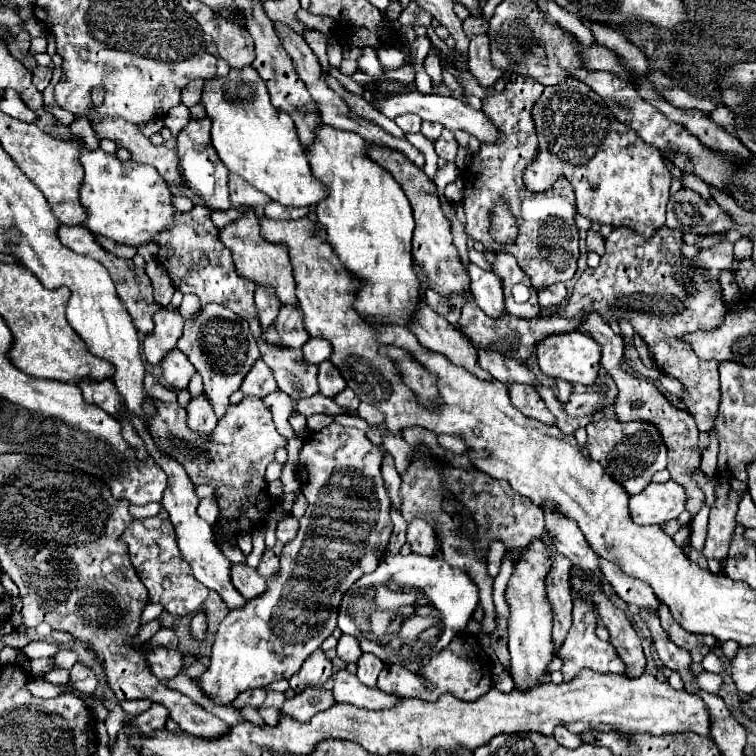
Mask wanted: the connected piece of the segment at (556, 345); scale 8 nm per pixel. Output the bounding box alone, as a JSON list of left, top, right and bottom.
[537,330,601,386]

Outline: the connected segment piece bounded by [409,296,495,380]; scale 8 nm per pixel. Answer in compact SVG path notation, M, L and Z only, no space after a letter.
M425 296L421 300L421 312L417 312L417 320L413 320L413 324L409 324L409 328L413 330L413 334L417 336L421 346L425 346L433 352L441 352L453 364L467 368L481 380L495 380L489 372L483 372L483 368L479 366L479 362L475 358L477 350L473 348L473 344L469 340L465 340L463 332L457 330L455 326L451 326L443 316L433 312L425 304Z

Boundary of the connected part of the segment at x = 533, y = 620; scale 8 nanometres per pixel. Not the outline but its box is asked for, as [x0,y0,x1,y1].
[505,540,555,690]

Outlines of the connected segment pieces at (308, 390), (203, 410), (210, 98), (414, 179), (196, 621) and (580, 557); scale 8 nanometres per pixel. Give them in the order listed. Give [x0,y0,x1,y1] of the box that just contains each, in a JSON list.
[[257,338,317,398],[187,394,217,436],[201,66,327,206],[367,144,469,296],[191,611,207,641],[543,504,601,572]]

